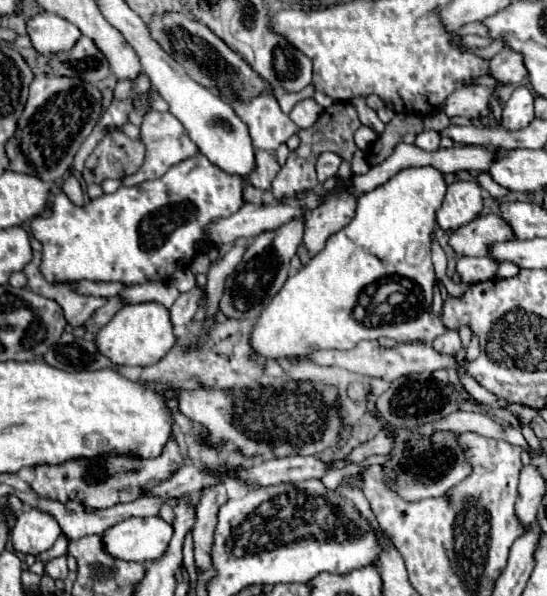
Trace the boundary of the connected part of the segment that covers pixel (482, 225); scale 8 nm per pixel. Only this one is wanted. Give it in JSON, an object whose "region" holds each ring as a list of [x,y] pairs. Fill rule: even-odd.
{"region":[[[490,213],[484,217],[476,217],[468,225],[456,229],[450,235],[450,245],[454,251],[460,255],[470,255],[470,257],[484,257],[490,253],[490,247],[494,243],[502,241],[512,241],[516,239],[510,223],[502,215]]]}

